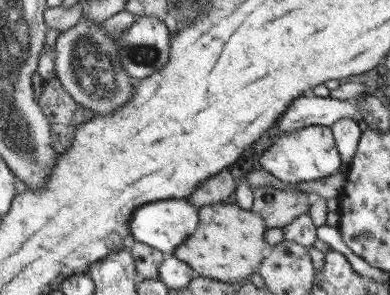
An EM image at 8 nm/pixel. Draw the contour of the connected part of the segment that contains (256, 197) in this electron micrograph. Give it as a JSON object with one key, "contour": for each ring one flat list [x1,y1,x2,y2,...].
{"contour":[[276,187,253,188,253,203,250,211,262,216,265,227,284,228,296,217,308,214,313,196,298,190]]}

